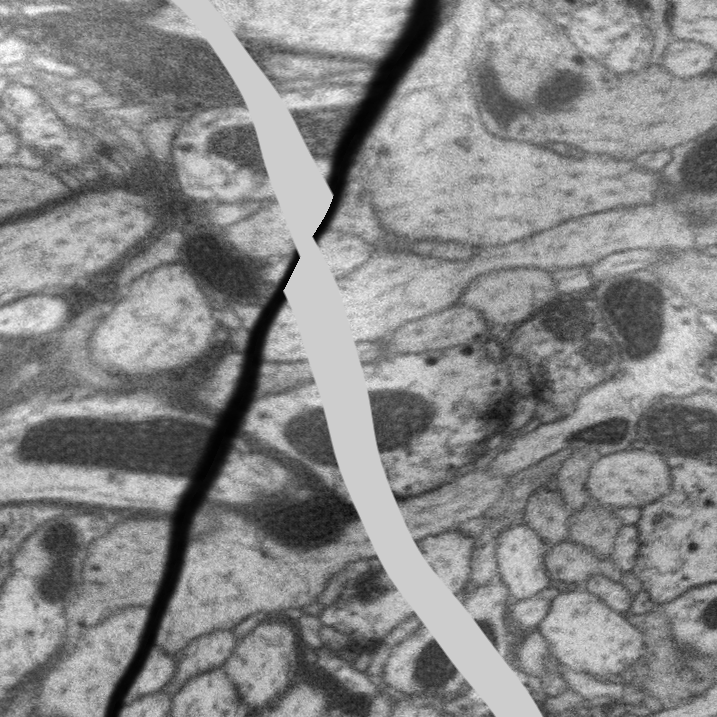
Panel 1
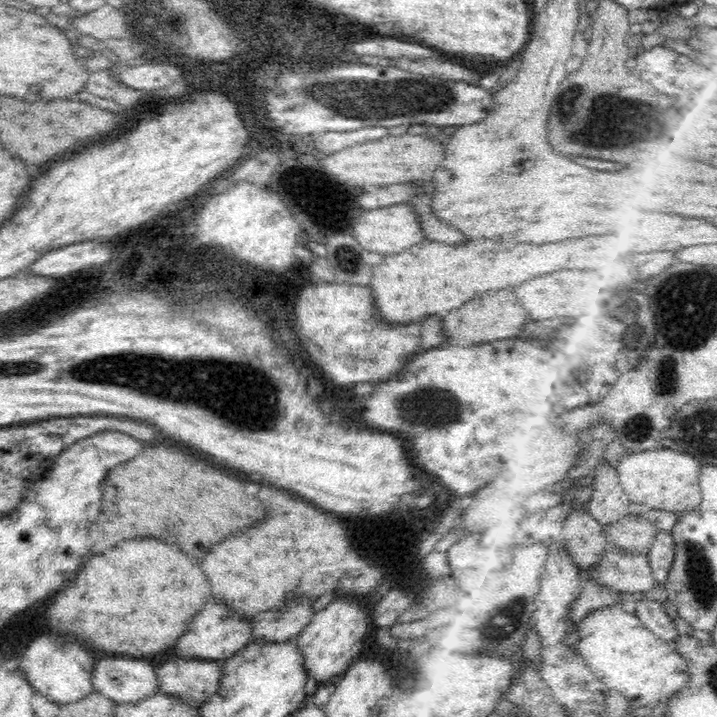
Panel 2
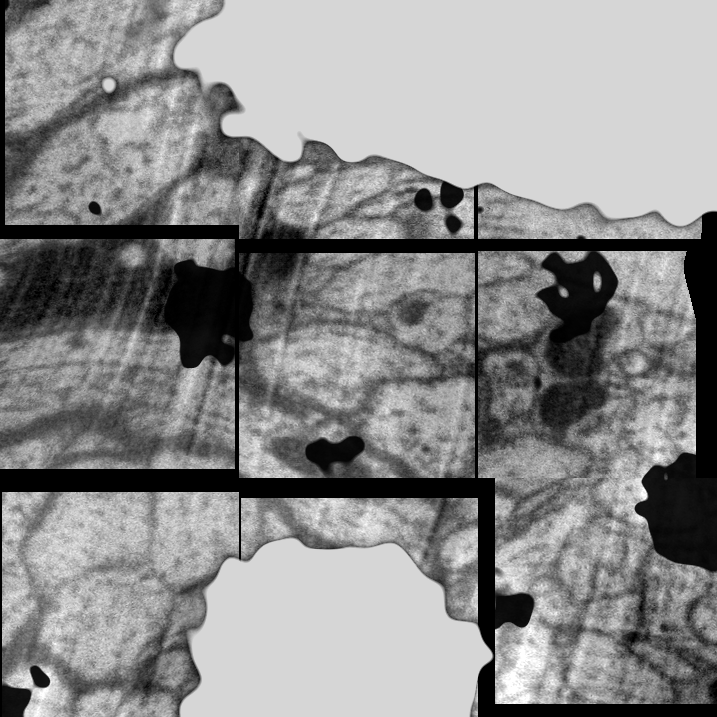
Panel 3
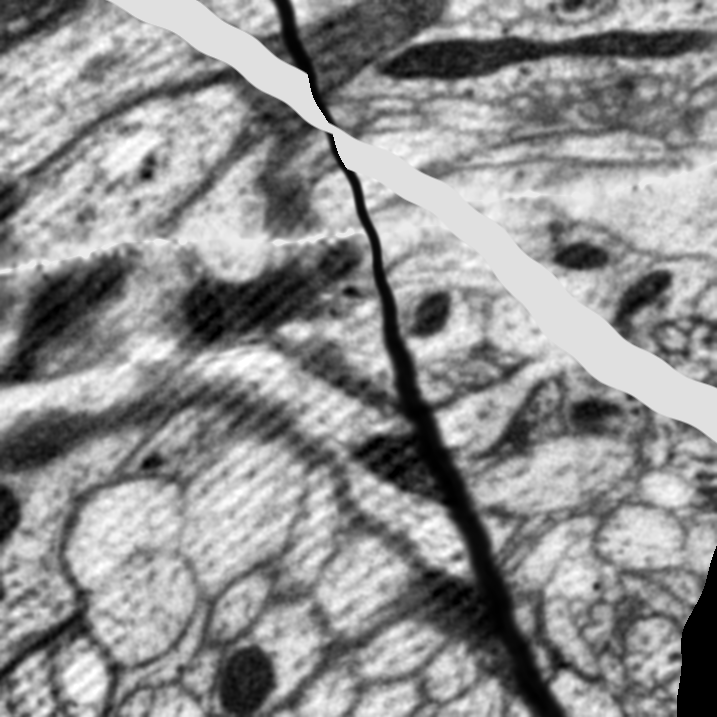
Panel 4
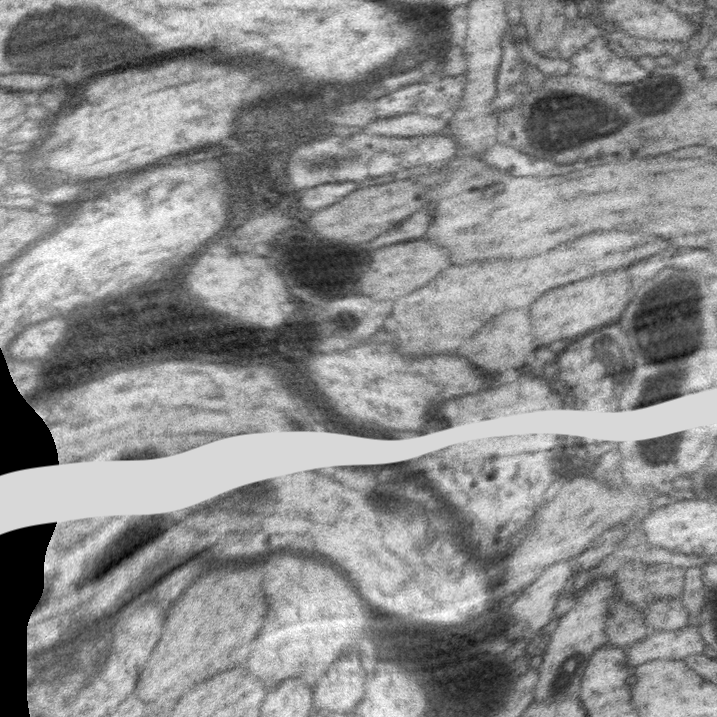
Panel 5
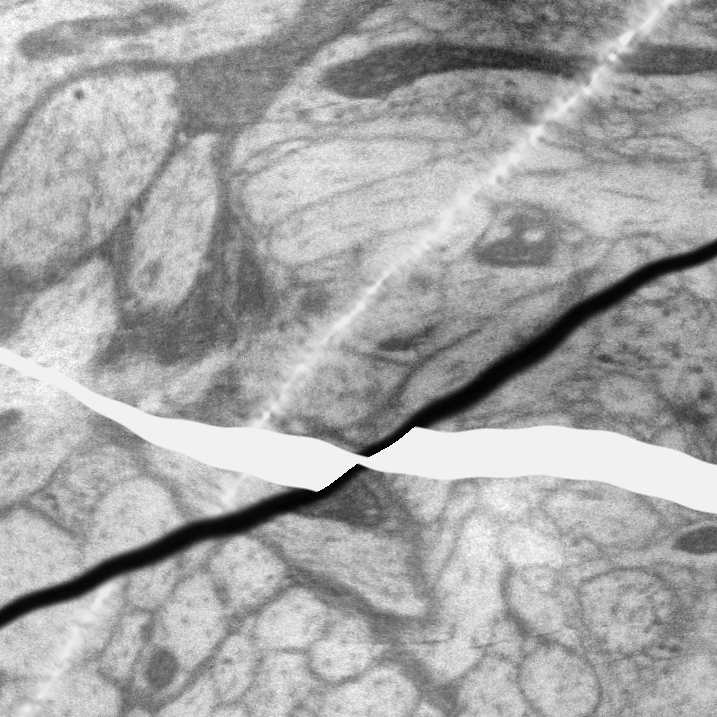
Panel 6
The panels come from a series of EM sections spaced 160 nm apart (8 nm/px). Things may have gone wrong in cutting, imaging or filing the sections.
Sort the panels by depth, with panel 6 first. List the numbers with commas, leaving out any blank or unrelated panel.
6, 4, 3, 5, 2, 1

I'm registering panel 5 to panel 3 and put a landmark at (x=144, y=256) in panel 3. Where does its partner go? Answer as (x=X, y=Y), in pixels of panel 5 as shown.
(x=195, y=297)

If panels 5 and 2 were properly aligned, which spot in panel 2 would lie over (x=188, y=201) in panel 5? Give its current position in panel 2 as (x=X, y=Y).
(x=224, y=117)

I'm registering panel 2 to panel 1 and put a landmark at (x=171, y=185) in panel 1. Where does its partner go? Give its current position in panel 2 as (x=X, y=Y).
(x=241, y=126)

